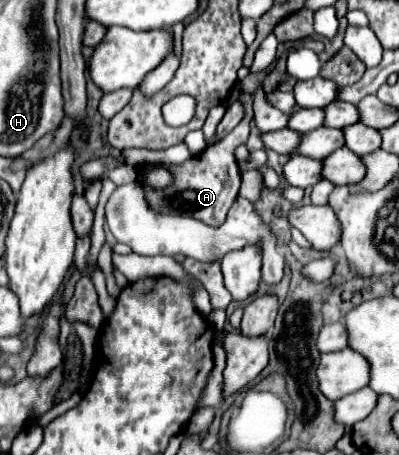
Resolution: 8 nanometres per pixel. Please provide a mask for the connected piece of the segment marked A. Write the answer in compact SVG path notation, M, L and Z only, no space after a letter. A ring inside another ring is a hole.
M244 93L244 95L240 95L240 101L246 107L246 117L224 139L206 147L200 155L196 155L180 165L164 165L172 175L176 175L176 183L172 181L172 185L168 185L168 189L152 189L150 185L144 185L144 195L148 197L148 205L152 205L152 209L156 209L160 213L196 217L198 221L204 221L208 225L222 225L222 221L226 219L228 207L234 203L238 189L240 189L240 171L236 165L234 149L240 143L246 143L250 123L252 123L252 95Z

